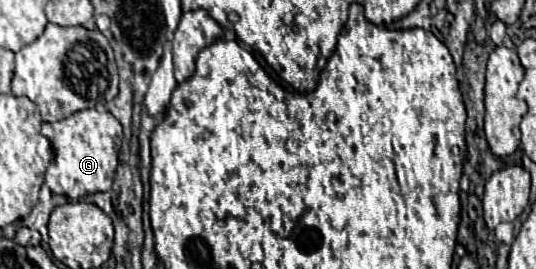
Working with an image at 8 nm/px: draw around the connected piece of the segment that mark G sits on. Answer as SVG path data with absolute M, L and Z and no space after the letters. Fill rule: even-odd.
M83 109L67 119L43 123L41 133L51 141L51 147L55 151L55 161L47 167L44 177L44 183L51 189L51 193L78 200L79 197L111 189L123 131L121 123L109 111Z

